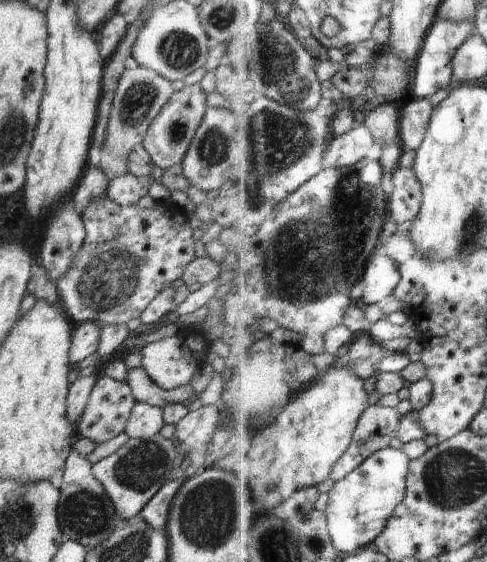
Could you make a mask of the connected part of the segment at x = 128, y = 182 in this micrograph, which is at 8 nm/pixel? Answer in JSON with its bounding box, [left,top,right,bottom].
[107,174,153,206]

